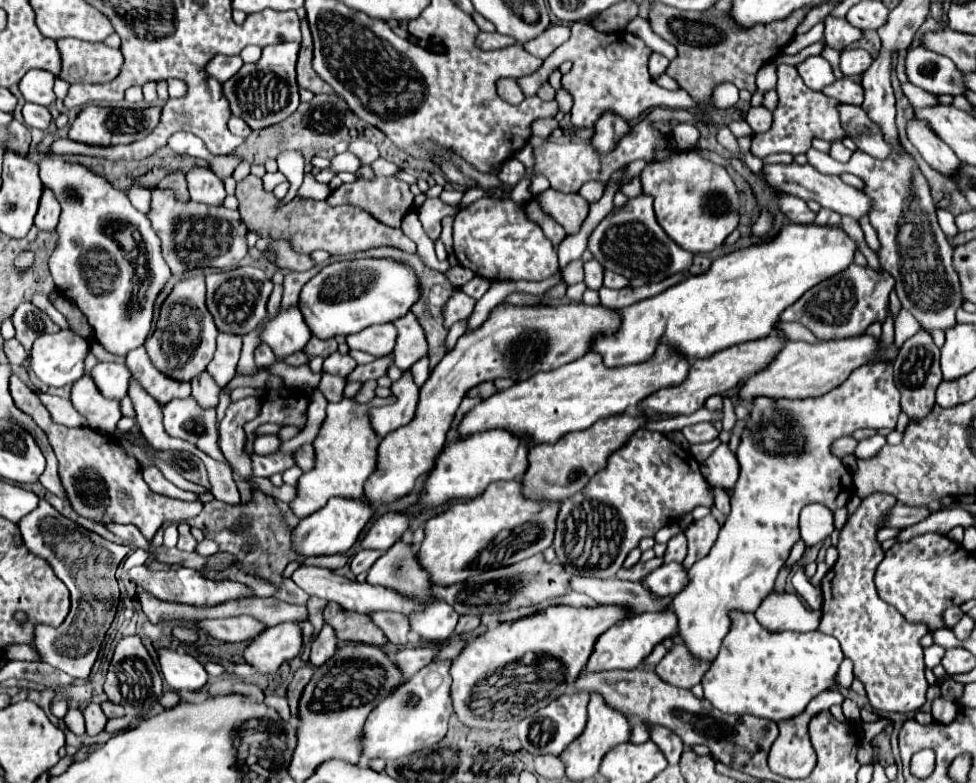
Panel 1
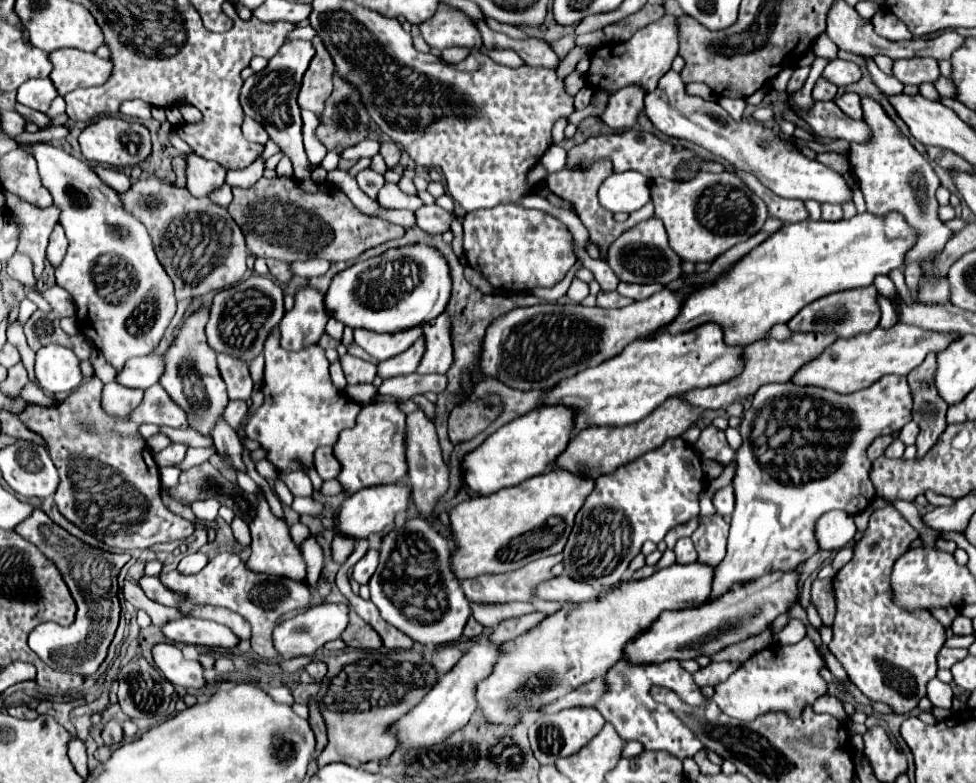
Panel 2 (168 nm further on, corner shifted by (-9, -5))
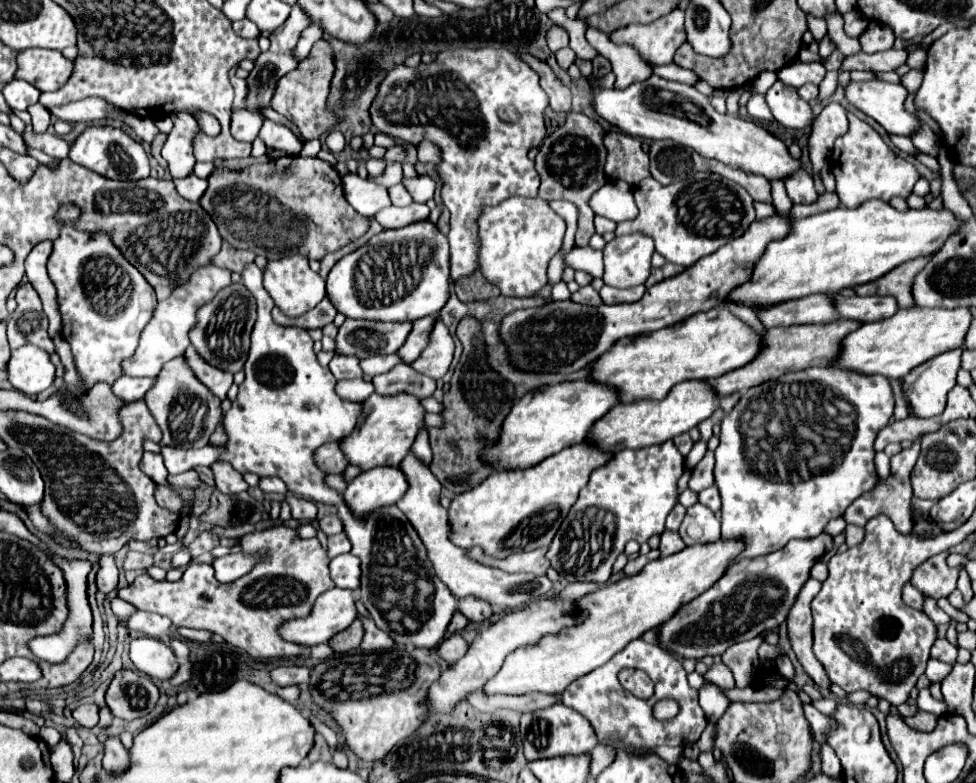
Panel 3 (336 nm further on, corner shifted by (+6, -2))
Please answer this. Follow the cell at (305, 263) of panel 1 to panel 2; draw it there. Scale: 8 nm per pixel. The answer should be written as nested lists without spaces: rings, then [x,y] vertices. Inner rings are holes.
[[[269,259],[269,261],[267,261],[267,267],[269,267],[269,273],[271,273],[279,283],[287,283],[287,281],[293,277],[291,271],[289,271],[289,263]]]

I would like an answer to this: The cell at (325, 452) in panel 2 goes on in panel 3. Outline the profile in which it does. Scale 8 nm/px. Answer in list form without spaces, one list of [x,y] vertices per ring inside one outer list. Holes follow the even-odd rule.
[[[328,442],[316,450],[316,466],[324,468],[326,474],[340,474],[348,466],[348,462],[346,462],[342,450],[338,448],[338,444]]]

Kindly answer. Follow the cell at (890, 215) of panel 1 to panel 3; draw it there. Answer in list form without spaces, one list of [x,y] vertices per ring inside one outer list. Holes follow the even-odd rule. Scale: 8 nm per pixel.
[[[848,112],[848,122],[848,132],[836,138],[830,154],[830,170],[836,176],[836,194],[840,198],[840,204],[846,208],[856,208],[868,198],[880,198],[886,202],[890,202],[890,198],[894,196],[908,198],[920,178],[914,164],[890,150],[882,136],[852,112]]]

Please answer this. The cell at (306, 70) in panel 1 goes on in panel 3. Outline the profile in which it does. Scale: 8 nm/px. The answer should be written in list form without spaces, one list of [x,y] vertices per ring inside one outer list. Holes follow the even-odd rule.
[[[318,40],[308,58],[304,58],[296,70],[288,72],[284,78],[280,78],[278,82],[278,88],[274,92],[274,98],[270,102],[270,106],[286,116],[288,120],[292,120],[302,136],[306,140],[312,140],[312,138],[320,138],[330,126],[336,124],[334,120],[334,114],[328,114],[326,112],[326,96],[328,96],[328,88],[330,88],[330,80],[332,80],[332,74],[334,74],[334,64],[332,64],[332,52],[328,48],[328,44],[324,40]]]

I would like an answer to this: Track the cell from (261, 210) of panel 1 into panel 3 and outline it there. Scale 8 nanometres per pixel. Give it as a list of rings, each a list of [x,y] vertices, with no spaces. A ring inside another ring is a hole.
[[[284,156],[270,160],[266,164],[254,164],[242,172],[216,170],[208,178],[208,190],[200,198],[202,208],[216,222],[220,236],[240,250],[252,250],[268,260],[278,260],[284,256],[308,256],[310,260],[322,260],[326,254],[340,250],[342,246],[354,242],[368,232],[370,220],[358,214],[342,194],[342,180],[334,166],[322,162],[320,158]]]

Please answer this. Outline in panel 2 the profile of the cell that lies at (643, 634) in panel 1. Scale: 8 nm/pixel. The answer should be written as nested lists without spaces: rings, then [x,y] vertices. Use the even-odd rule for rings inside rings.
[[[775,571],[775,573],[767,573],[759,579],[747,581],[747,583],[735,583],[725,595],[703,603],[699,607],[691,607],[691,609],[679,609],[679,611],[665,611],[659,615],[659,619],[651,625],[649,631],[641,633],[635,641],[631,641],[625,647],[625,655],[623,659],[631,659],[633,661],[645,661],[645,663],[661,663],[667,659],[695,659],[697,655],[713,655],[721,649],[725,649],[727,645],[735,645],[741,643],[753,635],[763,633],[765,629],[769,629],[769,625],[777,619],[777,615],[787,613],[799,597],[799,573],[797,571]]]

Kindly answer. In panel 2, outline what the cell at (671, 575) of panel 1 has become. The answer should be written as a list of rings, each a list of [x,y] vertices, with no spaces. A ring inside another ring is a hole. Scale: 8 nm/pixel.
[[[699,561],[689,565],[675,563],[665,569],[659,569],[647,579],[621,583],[613,591],[599,595],[599,599],[595,601],[565,603],[557,613],[549,615],[543,623],[529,629],[527,633],[513,639],[511,643],[507,641],[503,645],[495,671],[477,687],[477,703],[483,709],[483,715],[487,715],[487,719],[493,723],[517,723],[521,713],[527,711],[535,713],[539,711],[539,707],[571,693],[575,687],[589,683],[597,677],[603,677],[617,661],[621,661],[625,645],[633,641],[635,635],[647,631],[663,611],[699,607],[701,603],[705,603],[711,595],[713,575],[715,575],[715,567],[709,567]]]

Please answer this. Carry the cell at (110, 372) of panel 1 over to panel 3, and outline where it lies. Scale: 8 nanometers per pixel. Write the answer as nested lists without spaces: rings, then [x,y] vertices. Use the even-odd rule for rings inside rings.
[[[204,266],[204,268],[196,270],[186,284],[176,286],[174,292],[170,294],[170,298],[166,298],[164,302],[158,304],[152,320],[142,330],[138,350],[128,360],[124,360],[124,374],[132,376],[132,378],[154,378],[168,360],[180,356],[190,346],[188,330],[196,322],[196,310],[202,304],[210,302],[218,294],[218,290],[228,286],[230,282],[232,282],[232,272],[228,272],[226,268]]]

